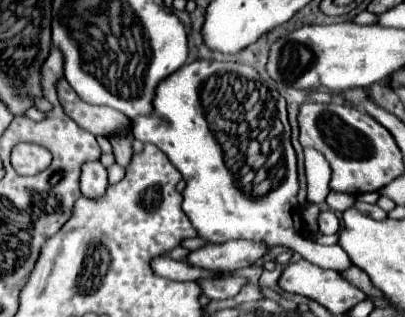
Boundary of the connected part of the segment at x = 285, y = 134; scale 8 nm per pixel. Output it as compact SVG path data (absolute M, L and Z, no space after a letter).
M193 60L189 64L183 64L179 70L169 74L159 86L155 88L155 96L151 102L151 112L147 116L139 116L131 120L131 130L137 140L141 142L151 142L155 144L167 158L169 162L181 172L183 180L187 182L183 190L183 212L191 220L191 224L197 228L199 236L205 238L211 244L221 244L227 240L255 240L255 242L267 242L269 246L285 246L289 244L291 250L299 252L305 260L321 266L321 268L333 268L333 270L347 270L351 266L351 260L347 258L347 252L341 246L321 246L313 242L305 242L299 236L299 226L301 226L301 206L297 202L297 192L299 192L299 182L297 182L297 162L295 162L295 150L291 146L291 128L287 122L287 110L285 110L285 98L281 92L275 88L275 84L263 80L259 72L253 66L247 64L237 64L237 62L211 62L211 60Z

